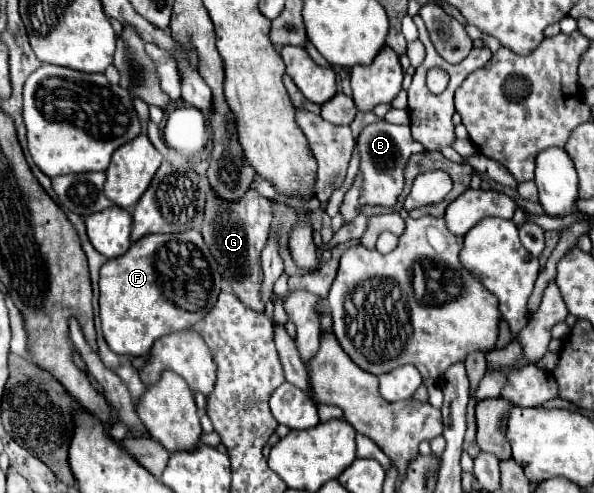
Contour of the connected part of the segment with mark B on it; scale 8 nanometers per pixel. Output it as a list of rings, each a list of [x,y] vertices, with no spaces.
[[[375,121],[367,125],[357,137],[357,151],[361,157],[359,173],[355,175],[355,181],[345,193],[345,201],[341,205],[341,215],[345,217],[345,223],[351,223],[363,205],[393,207],[405,187],[407,161],[411,155],[423,153],[423,145],[411,137],[409,127],[391,125],[387,121]]]

